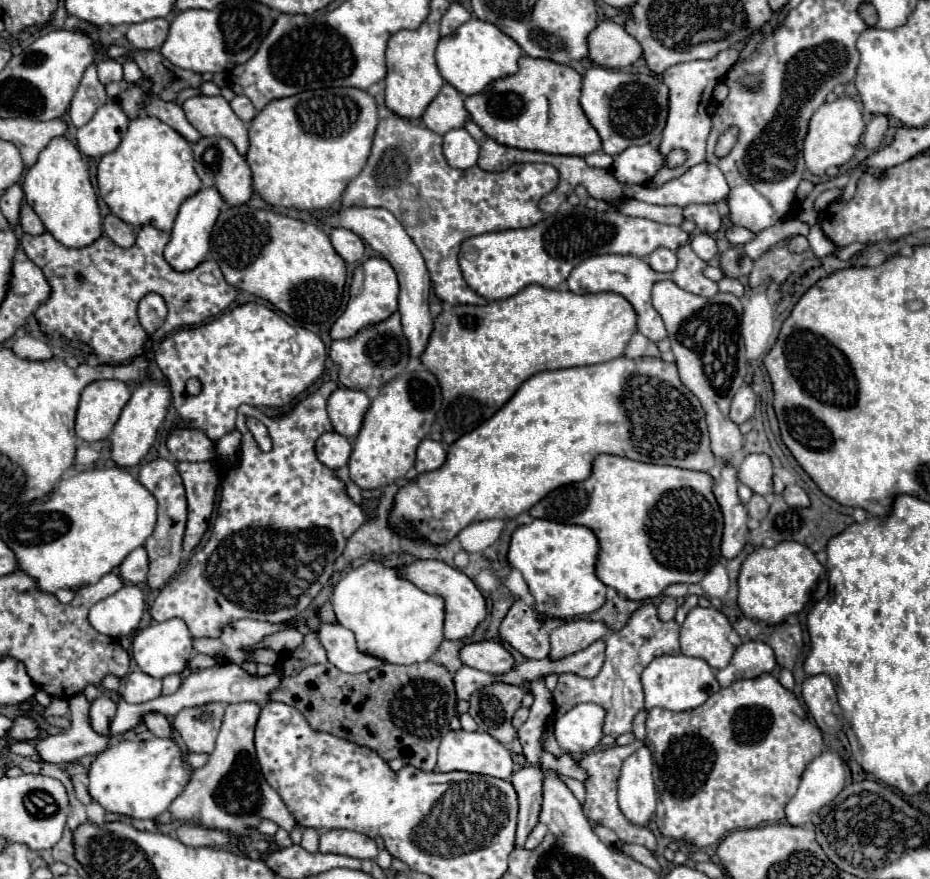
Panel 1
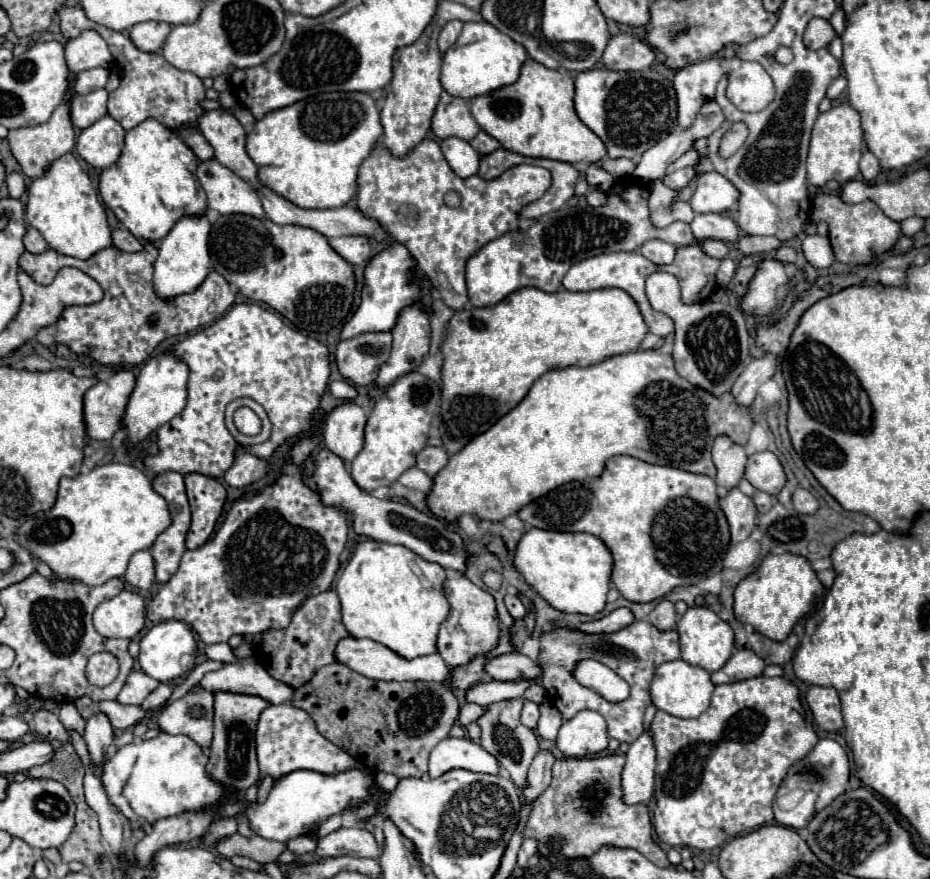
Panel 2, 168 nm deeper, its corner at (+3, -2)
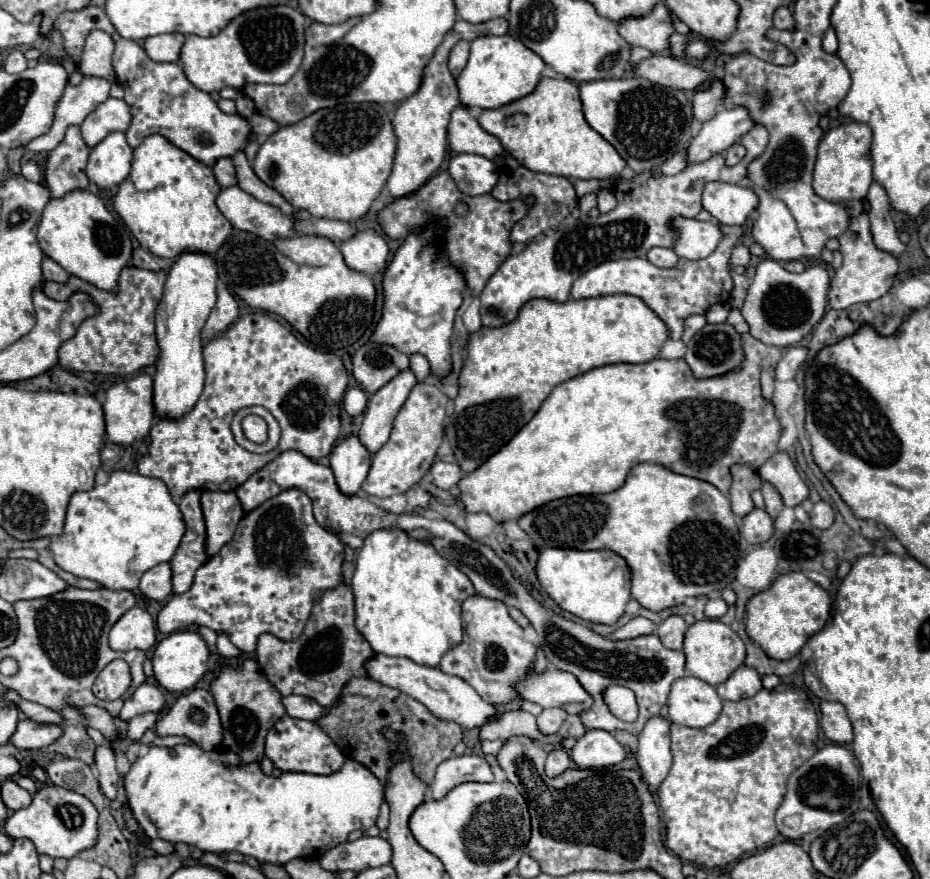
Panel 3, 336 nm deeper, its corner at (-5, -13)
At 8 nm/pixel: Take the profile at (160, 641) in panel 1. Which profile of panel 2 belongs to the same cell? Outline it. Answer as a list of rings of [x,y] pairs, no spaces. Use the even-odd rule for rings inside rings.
[[[182,621],[158,623],[140,641],[138,663],[146,675],[150,675],[160,683],[186,675],[190,669],[194,669],[194,659],[196,659],[196,641],[188,625],[184,625]]]

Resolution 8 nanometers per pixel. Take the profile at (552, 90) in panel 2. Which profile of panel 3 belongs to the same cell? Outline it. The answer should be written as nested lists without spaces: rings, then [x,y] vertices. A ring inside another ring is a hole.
[[[542,78],[532,94],[502,108],[482,110],[478,122],[488,134],[502,142],[512,158],[534,172],[564,176],[568,180],[604,180],[620,176],[626,168],[616,148],[586,122],[578,86],[570,80]]]

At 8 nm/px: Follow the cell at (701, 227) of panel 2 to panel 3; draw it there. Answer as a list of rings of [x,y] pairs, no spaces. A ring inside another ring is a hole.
[[[676,216],[670,220],[670,226],[676,232],[674,252],[688,260],[700,260],[712,254],[722,238],[722,232],[714,222],[700,222],[694,218]]]

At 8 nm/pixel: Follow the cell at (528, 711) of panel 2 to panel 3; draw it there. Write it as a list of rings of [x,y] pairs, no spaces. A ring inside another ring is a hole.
[[[546,708],[538,716],[538,728],[544,734],[554,734],[562,726],[562,722],[568,718],[568,714],[562,708]]]

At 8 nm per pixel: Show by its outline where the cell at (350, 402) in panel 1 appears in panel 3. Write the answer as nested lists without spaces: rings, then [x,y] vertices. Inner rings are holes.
[[[348,436],[330,454],[330,468],[342,494],[354,496],[362,488],[370,468],[370,454],[360,444],[358,436]]]

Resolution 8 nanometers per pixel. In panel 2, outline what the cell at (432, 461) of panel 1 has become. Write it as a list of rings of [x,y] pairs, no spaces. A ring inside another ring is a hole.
[[[428,445],[416,455],[416,467],[422,469],[430,477],[434,477],[446,463],[448,463],[448,453],[444,447],[430,447]]]

